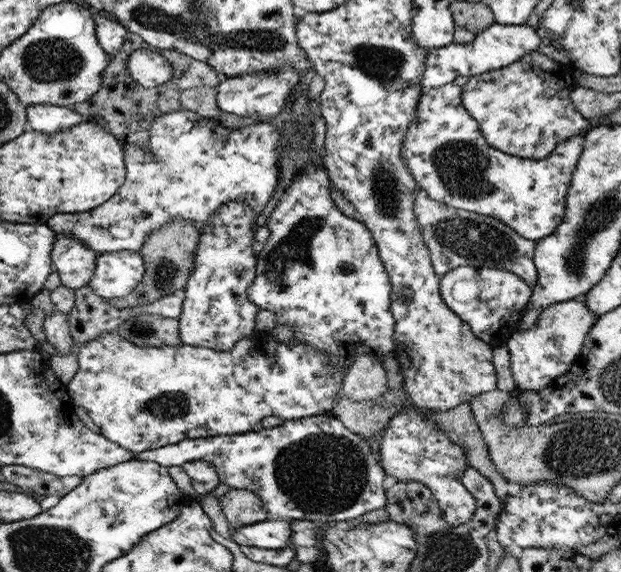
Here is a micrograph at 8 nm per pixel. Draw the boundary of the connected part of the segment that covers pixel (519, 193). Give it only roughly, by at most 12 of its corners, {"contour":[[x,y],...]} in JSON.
{"contour":[[453,82],[425,90],[403,156],[419,189],[551,236],[585,134],[543,160],[486,140]]}

